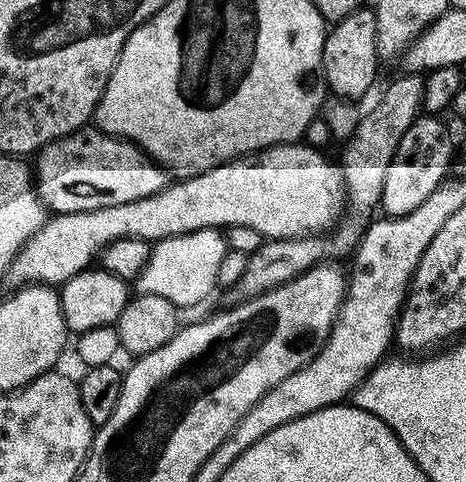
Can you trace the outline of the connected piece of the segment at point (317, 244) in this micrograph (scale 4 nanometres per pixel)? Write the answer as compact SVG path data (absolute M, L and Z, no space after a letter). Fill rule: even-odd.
M402 72L399 78L392 79L387 84L386 91L379 96L378 103L367 114L365 111L359 117L354 133L345 139L346 151L342 154L342 162L340 161L346 188L345 214L332 232L263 241L260 249L247 257L244 276L240 276L232 287L235 299L255 298L257 294L282 286L316 265L342 260L338 258L349 259L353 255L362 239L362 233L379 209L384 188L384 172L398 147L400 136L404 136L404 132L420 117L423 81L423 75L418 72Z

